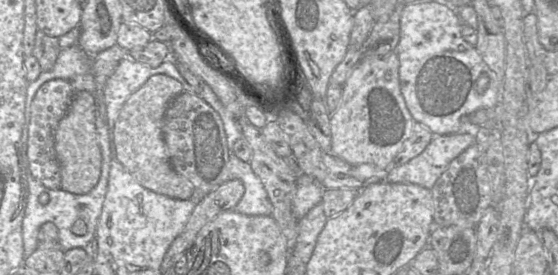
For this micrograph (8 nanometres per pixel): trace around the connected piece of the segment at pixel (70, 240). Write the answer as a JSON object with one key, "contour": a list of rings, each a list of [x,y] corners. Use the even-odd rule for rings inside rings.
{"contour":[[[95,110],[95,124],[98,133],[98,140],[101,148],[102,164],[101,174],[97,185],[85,195],[73,195],[63,189],[48,189],[35,179],[32,174],[28,174],[28,197],[25,208],[25,214],[22,223],[22,237],[24,246],[24,257],[29,257],[38,246],[38,234],[40,227],[46,222],[52,222],[58,228],[59,243],[64,252],[73,248],[88,249],[92,240],[96,237],[97,225],[102,211],[103,202],[108,187],[111,153],[109,145],[109,130],[105,121],[103,121],[100,111]],[[42,193],[48,193],[50,201],[46,205],[39,202],[39,196]],[[77,219],[82,219],[87,225],[87,233],[84,236],[77,236],[72,233],[71,227]]]}

